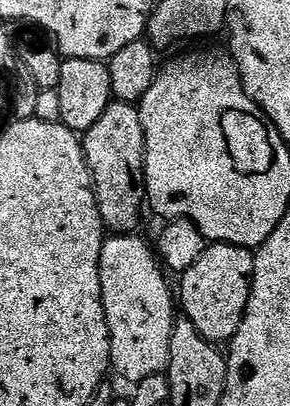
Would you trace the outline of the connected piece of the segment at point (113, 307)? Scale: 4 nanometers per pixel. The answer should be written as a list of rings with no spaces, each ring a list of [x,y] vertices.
[[[115,234],[102,244],[100,253],[100,289],[102,304],[110,330],[110,365],[113,374],[123,375],[130,385],[144,381],[144,377],[163,374],[169,361],[169,342],[172,341],[176,318],[176,299],[170,296],[168,278],[151,244],[137,234]]]

